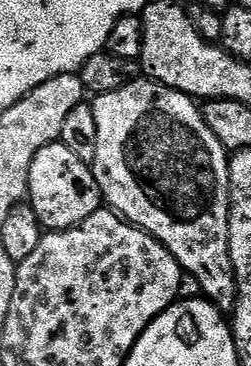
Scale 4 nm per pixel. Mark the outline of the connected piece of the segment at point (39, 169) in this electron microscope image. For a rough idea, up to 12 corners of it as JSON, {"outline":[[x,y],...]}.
{"outline":[[61,141],[29,168],[44,231],[68,230],[104,205],[95,171]]}

